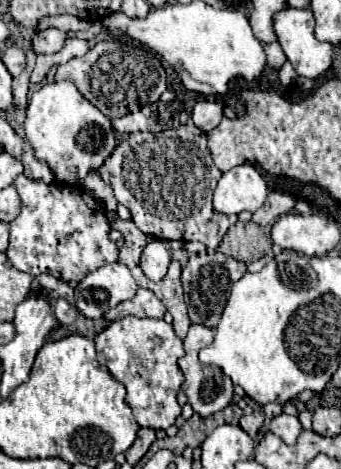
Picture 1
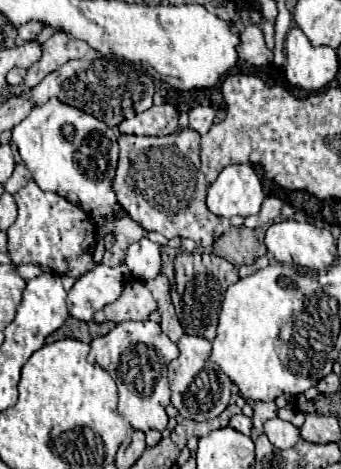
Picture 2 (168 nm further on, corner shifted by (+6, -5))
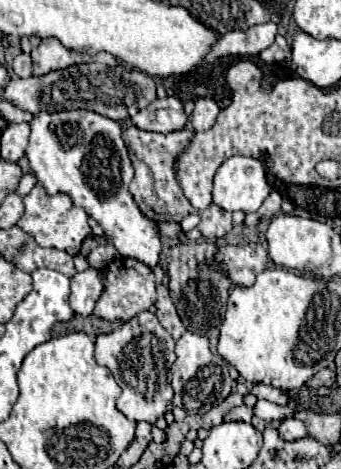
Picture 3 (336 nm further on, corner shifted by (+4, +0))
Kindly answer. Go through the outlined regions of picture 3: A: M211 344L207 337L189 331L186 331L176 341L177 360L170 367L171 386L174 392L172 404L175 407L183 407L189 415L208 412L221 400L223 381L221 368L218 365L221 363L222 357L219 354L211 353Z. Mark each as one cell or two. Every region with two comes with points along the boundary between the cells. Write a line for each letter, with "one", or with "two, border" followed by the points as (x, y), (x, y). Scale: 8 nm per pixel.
A: one

